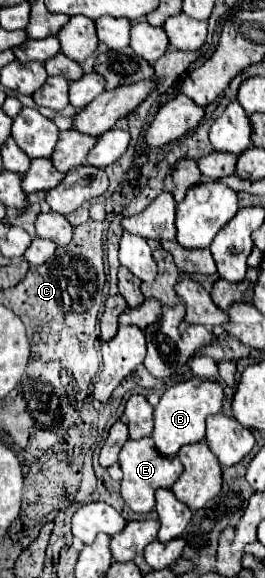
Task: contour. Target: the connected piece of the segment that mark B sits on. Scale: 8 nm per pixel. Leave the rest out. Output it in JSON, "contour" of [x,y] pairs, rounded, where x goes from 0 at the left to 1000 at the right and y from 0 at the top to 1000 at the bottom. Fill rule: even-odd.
{"contour":[[[728,652],[698,663],[638,670],[615,680],[577,715],[577,725],[585,725],[577,763],[585,763],[592,780],[623,791],[660,791],[691,770],[766,763],[774,760],[774,725],[834,715],[834,701],[842,701],[842,670],[819,659],[774,659],[774,656]]]}

